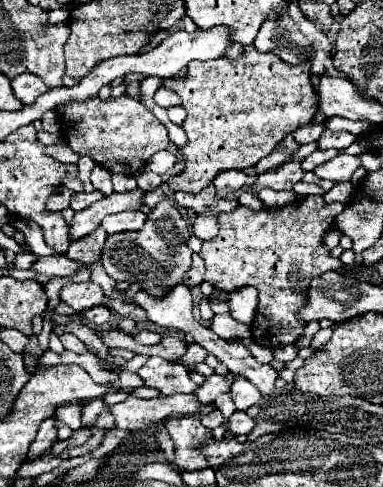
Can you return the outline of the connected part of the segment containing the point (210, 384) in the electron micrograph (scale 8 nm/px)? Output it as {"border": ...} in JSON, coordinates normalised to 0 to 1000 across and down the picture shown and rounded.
{"border":[[[559,766],[554,774],[543,774],[522,791],[522,799],[512,803],[512,811],[517,811],[517,819],[527,828],[543,828],[543,823],[559,823],[569,811],[595,807],[595,799],[606,795],[606,786],[611,786],[611,770],[606,766],[590,766],[590,770],[564,770]]]}

